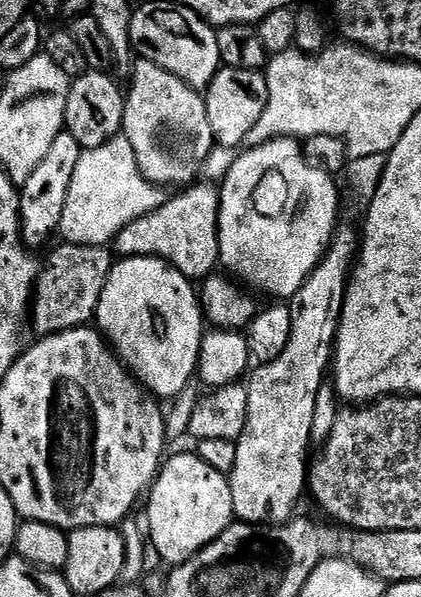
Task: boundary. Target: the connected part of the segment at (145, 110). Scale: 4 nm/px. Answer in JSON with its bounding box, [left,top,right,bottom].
[122,60,216,188]

